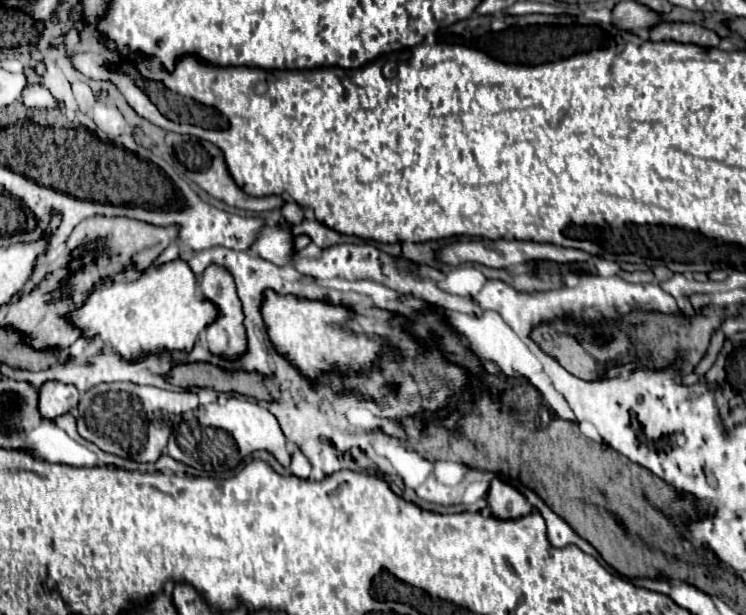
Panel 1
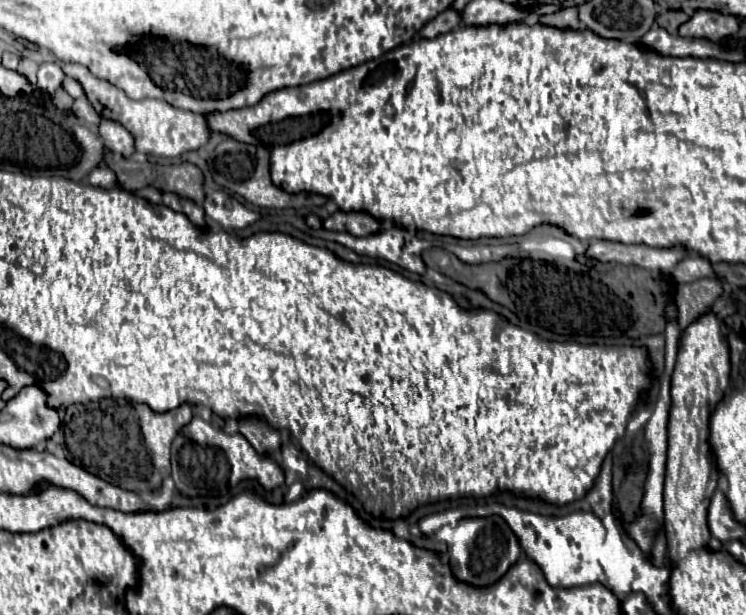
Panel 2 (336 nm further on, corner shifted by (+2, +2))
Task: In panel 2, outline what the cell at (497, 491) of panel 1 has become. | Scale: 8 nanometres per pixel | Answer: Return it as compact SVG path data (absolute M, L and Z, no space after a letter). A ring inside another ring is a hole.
M467 517L457 523L455 537L449 543L449 553L449 563L457 579L475 587L487 587L501 579L503 573L521 557L521 545L503 517Z

